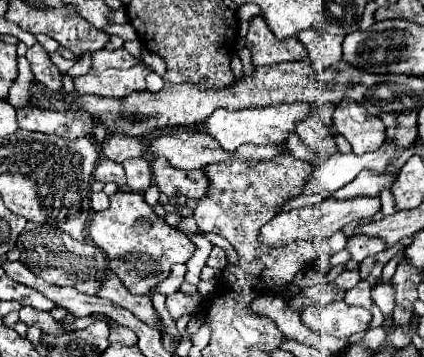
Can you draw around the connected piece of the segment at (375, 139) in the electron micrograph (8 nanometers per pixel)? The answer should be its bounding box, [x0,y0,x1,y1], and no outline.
[333,102,385,156]

